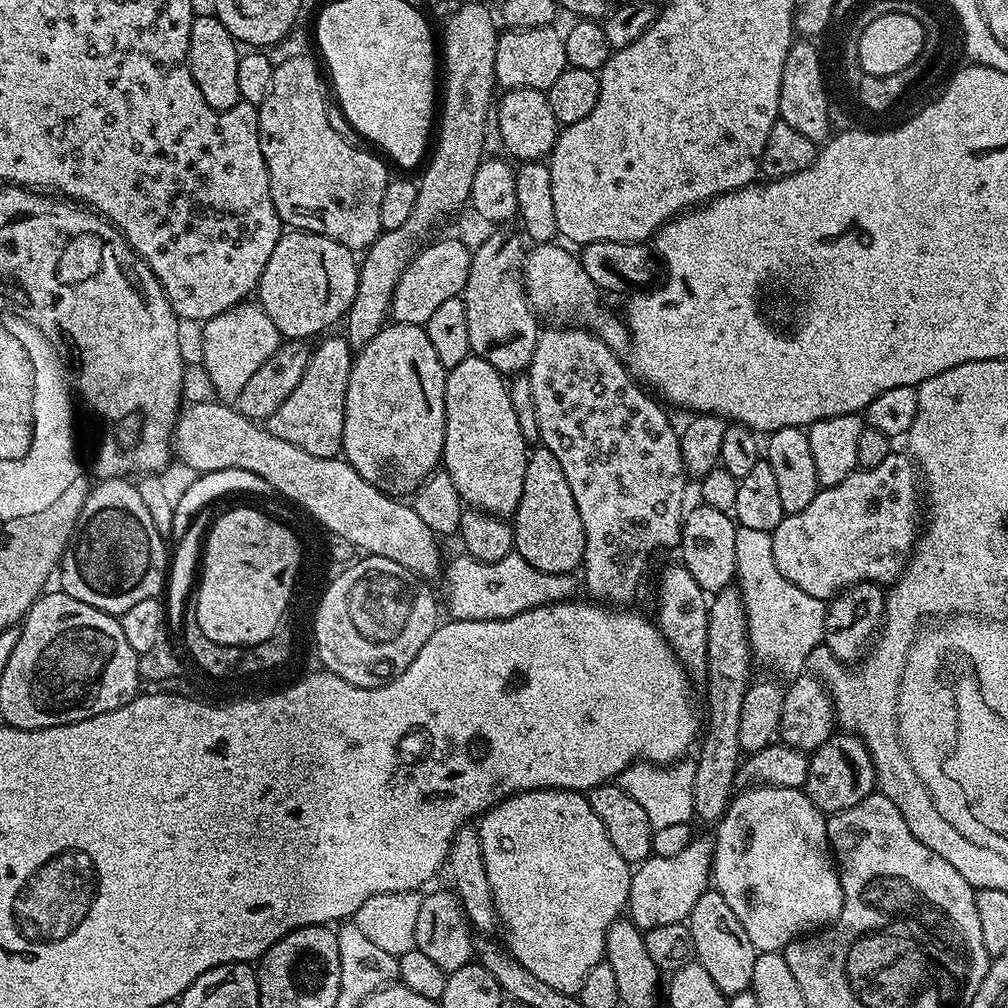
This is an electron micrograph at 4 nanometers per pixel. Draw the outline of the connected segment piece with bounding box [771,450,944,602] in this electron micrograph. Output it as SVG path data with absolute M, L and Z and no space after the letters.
M893 450L879 466L852 472L845 480L838 482L838 486L821 488L816 493L814 502L810 502L810 506L806 506L806 510L787 513L784 520L778 522L778 526L771 533L774 546L774 566L778 566L782 578L790 578L790 582L794 582L794 586L798 586L798 590L806 590L806 594L814 594L814 598L825 602L831 601L832 597L837 596L843 588L849 588L852 584L861 584L864 580L881 586L891 585L900 577L904 567L908 564L912 568L940 568L940 564L944 564L944 560L940 560L940 548L936 548L936 556L932 556L932 548L928 548L928 560L920 560L920 556L924 556L924 552L919 552L914 547L918 539L918 528L916 532L916 468L912 465L911 458L903 456L900 450Z

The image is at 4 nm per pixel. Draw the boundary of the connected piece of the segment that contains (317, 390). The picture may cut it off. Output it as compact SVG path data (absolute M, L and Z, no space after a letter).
M329 335L329 340L321 339L316 352L311 353L306 370L294 386L294 394L274 410L274 414L266 421L266 427L274 438L282 438L282 442L290 442L306 454L314 454L318 458L337 459L341 455L344 443L344 411L346 410L346 388L350 378L350 370L354 359L354 350L348 345L343 335Z

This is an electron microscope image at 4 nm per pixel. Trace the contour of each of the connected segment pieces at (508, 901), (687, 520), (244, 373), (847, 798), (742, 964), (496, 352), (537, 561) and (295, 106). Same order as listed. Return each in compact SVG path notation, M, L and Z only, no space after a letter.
M539 788L529 792L518 792L515 796L507 796L505 800L483 813L478 820L478 831L482 842L482 854L486 862L486 878L490 878L490 890L496 907L496 918L502 932L504 928L505 941L503 940L503 943L514 959L522 966L526 966L526 970L530 970L530 974L535 974L541 982L554 986L554 990L579 993L586 974L590 974L590 970L594 970L594 966L605 959L606 934L612 923L621 919L622 913L628 907L633 873L633 869L624 861L622 854L618 854L618 850L614 850L610 838L606 838L606 826L602 826L602 822L598 822L598 814L594 814L594 810L590 810L587 795L582 792L574 792L570 788Z
M697 503L696 508L689 507L680 525L680 543L678 545L679 559L690 570L690 575L698 586L702 586L705 594L715 594L729 587L736 579L736 551L734 550L734 534L737 523L729 513L722 510L714 510L714 506L706 506Z
M245 302L213 320L203 321L204 360L202 366L210 374L216 396L221 401L232 402L242 394L242 386L250 382L254 372L280 349L282 337L274 322L256 302Z
M840 730L811 753L808 762L808 777L802 791L821 812L831 814L850 810L850 806L858 806L858 802L872 795L875 788L876 767L870 750L859 736L847 730Z
M707 890L698 898L686 923L690 934L694 934L694 950L696 960L714 978L714 986L722 990L726 997L751 989L754 978L754 962L758 955L754 942L746 934L742 922L738 922L738 914L730 910L726 898L715 890Z
M492 232L480 245L475 245L472 253L472 265L470 266L470 274L466 278L466 286L462 293L462 299L466 306L466 326L469 327L470 333L470 346L472 347L471 355L480 356L486 362L490 362L490 366L494 366L494 370L498 370L502 374L520 374L525 371L531 365L534 358L534 350L536 349L536 343L540 337L542 328L541 325L536 325L538 321L537 313L532 311L531 306L528 304L528 296L524 292L524 277L522 275L524 271L524 258L526 255L526 247L524 248L525 241L515 236L512 232Z
M536 446L528 453L526 478L522 478L522 498L516 507L511 526L514 551L526 558L534 570L542 570L546 574L572 574L581 567L584 559L582 518L578 514L574 494L570 494L570 482L566 482L566 474L562 474L562 466L558 466L558 458L554 458L554 454L550 454L546 447Z
M307 54L275 65L272 89L269 90L268 97L258 105L260 145L262 158L268 167L270 198L281 221L289 229L317 232L334 238L347 248L367 250L382 231L378 213L382 206L382 194L386 194L390 179L389 165L379 155L371 156L370 153L347 144L343 134L332 125L332 120L328 117L329 93L326 91L326 80L322 75L321 65L317 61L316 65L311 58Z

